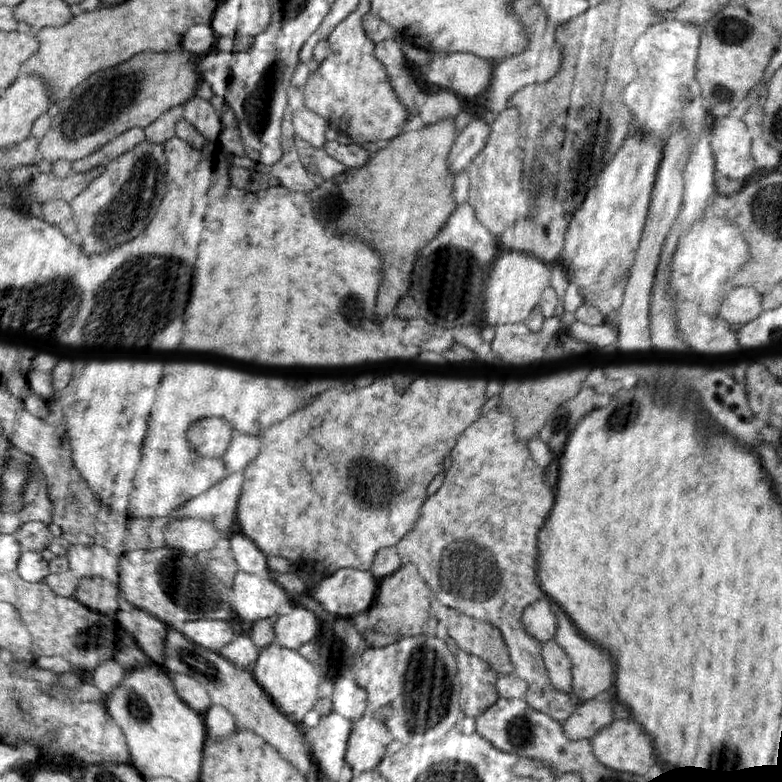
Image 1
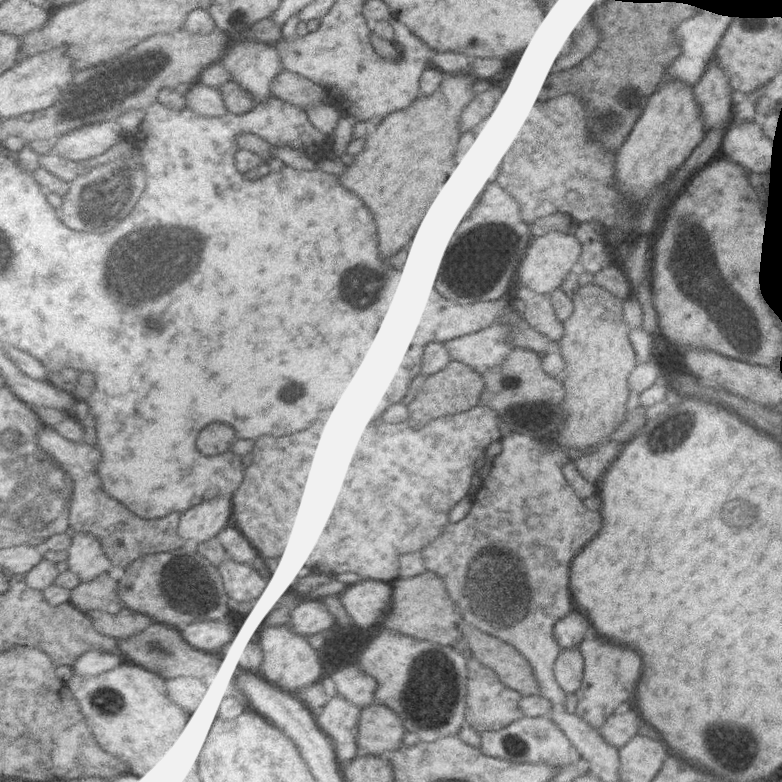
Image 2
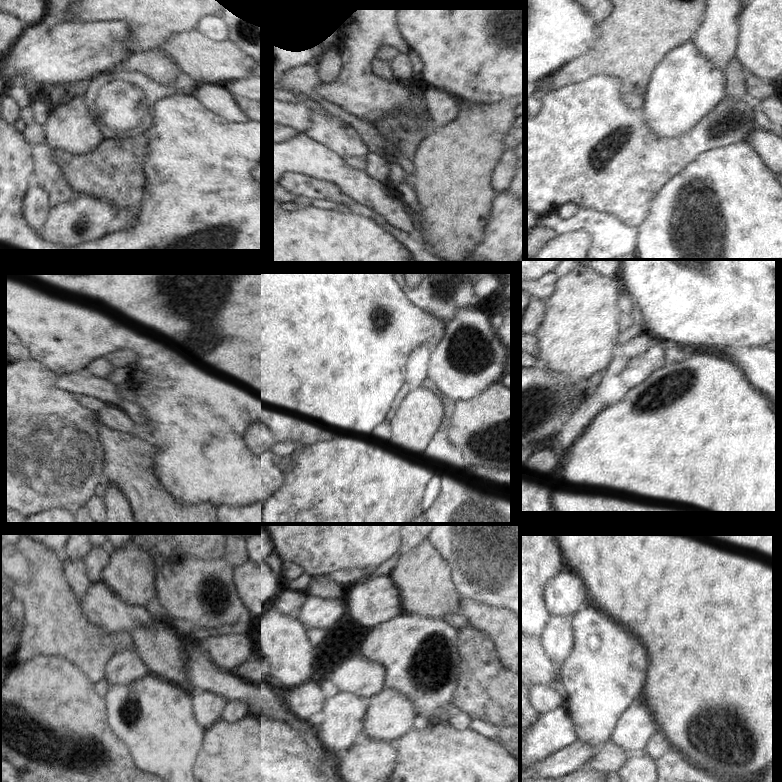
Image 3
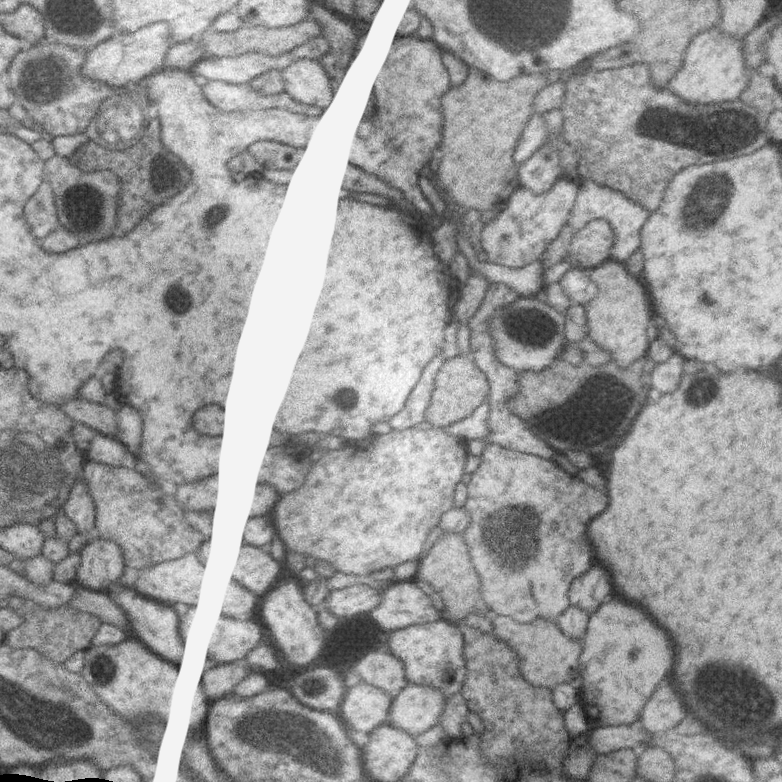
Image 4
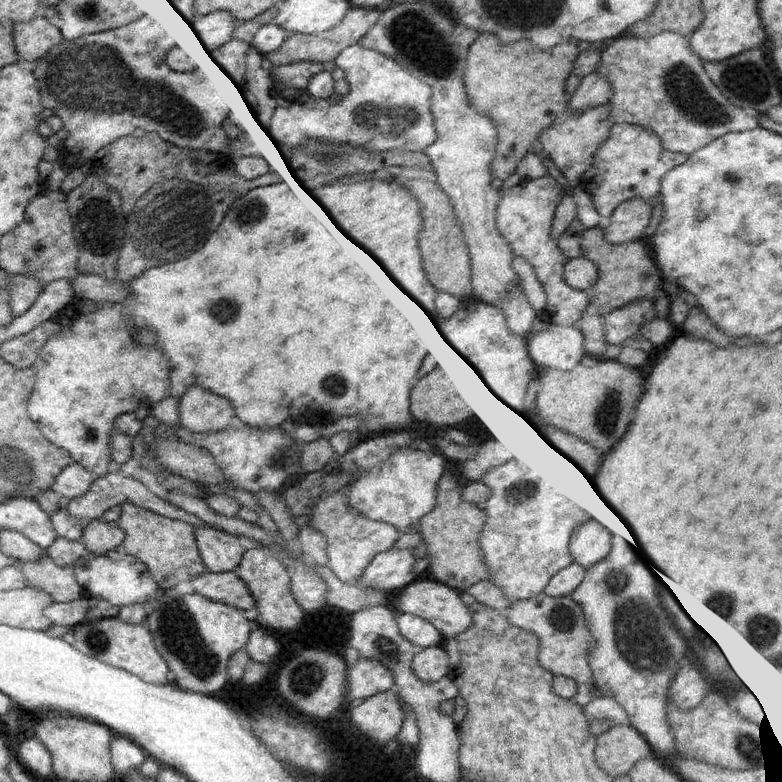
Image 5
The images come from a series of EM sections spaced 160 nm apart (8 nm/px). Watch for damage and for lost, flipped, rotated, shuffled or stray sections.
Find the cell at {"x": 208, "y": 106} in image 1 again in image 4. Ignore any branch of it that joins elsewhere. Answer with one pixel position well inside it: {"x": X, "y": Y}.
{"x": 229, "y": 98}

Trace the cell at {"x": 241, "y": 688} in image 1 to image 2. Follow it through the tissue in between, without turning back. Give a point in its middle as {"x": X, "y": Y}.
{"x": 159, "y": 648}

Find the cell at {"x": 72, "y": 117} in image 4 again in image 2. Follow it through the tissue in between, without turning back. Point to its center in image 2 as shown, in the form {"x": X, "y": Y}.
{"x": 92, "y": 140}

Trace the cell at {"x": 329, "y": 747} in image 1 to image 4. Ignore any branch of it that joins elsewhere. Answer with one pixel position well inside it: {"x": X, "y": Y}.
{"x": 365, "y": 708}

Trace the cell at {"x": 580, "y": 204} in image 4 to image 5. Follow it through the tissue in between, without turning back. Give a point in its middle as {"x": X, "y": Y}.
{"x": 630, "y": 165}

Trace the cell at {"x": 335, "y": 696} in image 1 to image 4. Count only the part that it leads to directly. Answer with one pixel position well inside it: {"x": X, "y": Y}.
{"x": 381, "y": 669}

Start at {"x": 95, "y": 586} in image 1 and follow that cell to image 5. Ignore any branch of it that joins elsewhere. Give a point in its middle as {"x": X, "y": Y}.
{"x": 101, "y": 536}

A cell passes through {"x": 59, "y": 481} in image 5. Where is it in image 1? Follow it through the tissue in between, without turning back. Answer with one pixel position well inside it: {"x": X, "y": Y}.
{"x": 85, "y": 560}

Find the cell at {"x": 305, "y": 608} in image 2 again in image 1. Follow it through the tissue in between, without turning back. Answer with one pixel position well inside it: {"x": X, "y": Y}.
{"x": 301, "y": 626}

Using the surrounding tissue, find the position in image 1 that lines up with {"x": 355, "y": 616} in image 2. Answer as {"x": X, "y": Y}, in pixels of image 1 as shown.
{"x": 355, "y": 613}

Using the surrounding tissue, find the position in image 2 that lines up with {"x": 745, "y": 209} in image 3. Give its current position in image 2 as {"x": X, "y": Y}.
{"x": 738, "y": 220}

